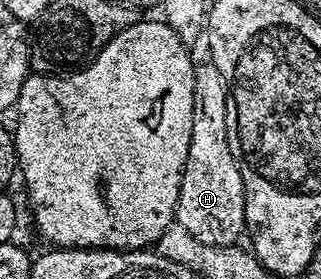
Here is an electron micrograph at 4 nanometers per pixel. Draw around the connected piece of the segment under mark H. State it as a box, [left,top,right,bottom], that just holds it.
[175,63,245,245]

